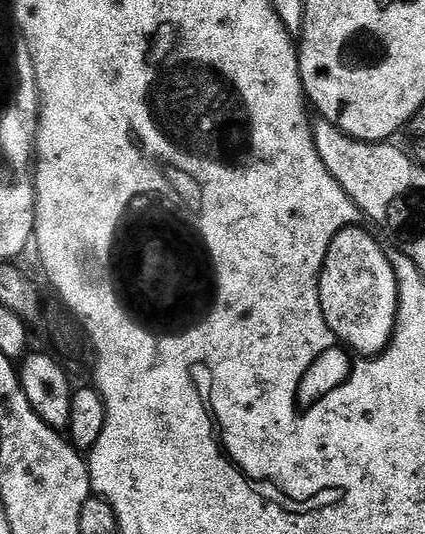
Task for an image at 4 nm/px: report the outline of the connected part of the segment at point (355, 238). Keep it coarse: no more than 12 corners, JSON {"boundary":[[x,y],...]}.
{"boundary":[[364,228],[330,242],[319,277],[327,325],[373,352],[391,340],[392,259]]}

